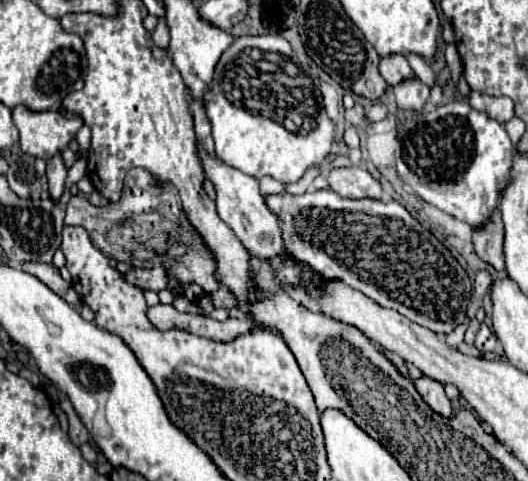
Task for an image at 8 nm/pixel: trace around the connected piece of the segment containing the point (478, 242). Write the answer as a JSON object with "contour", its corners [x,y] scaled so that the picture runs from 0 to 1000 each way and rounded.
{"contour":[[[938,437],[930,457],[900,474],[896,482],[896,516],[900,528],[911,545],[934,553],[941,565],[953,565],[953,462],[949,462],[949,441]]]}

